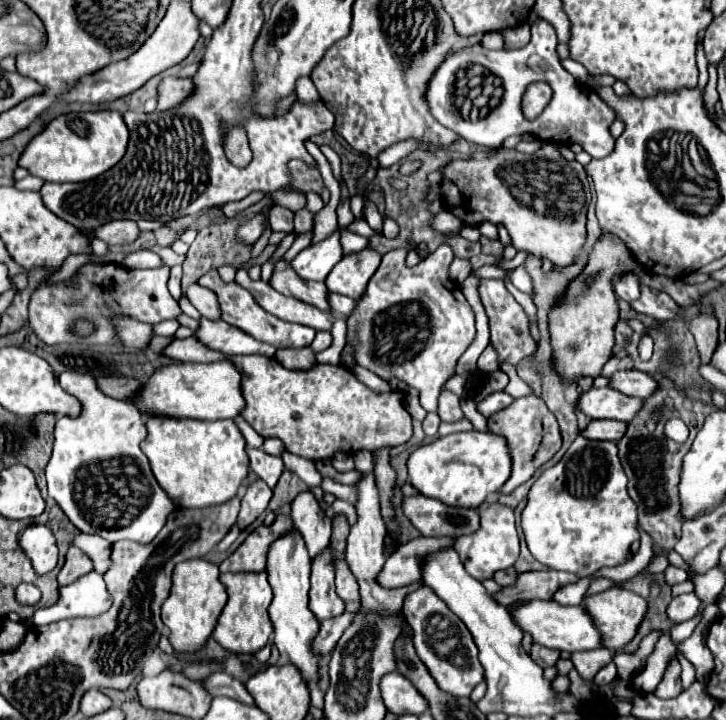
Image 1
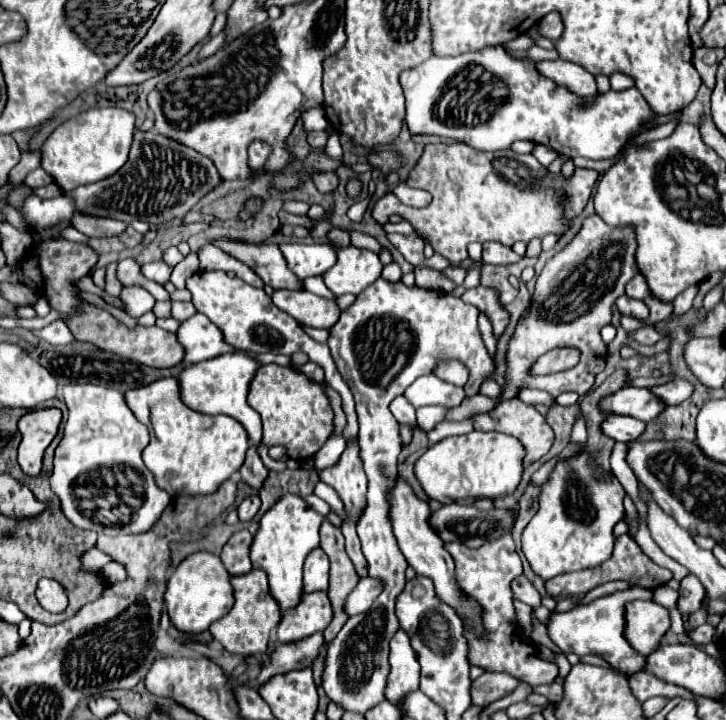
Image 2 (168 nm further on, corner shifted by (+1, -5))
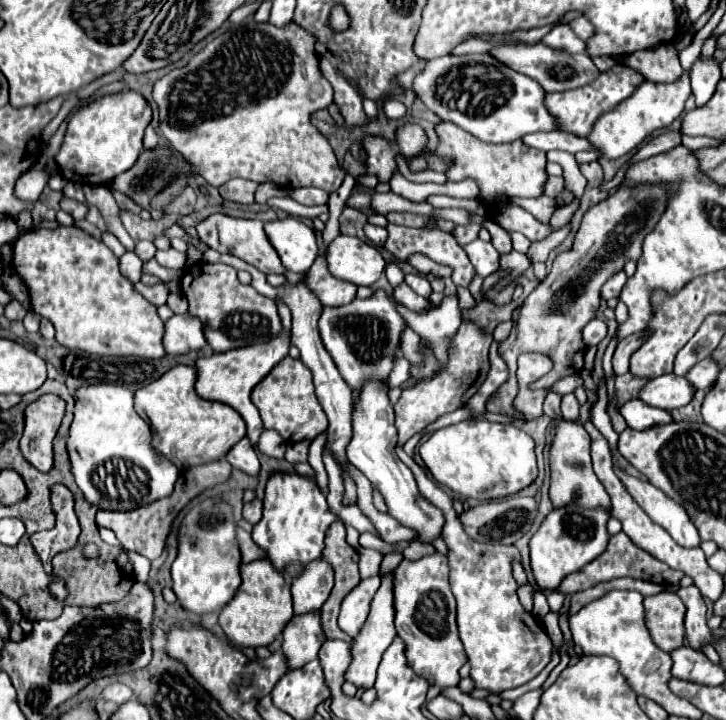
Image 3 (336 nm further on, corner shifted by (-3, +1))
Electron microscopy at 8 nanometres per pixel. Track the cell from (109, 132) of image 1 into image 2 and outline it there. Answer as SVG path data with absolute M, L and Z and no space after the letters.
M91 108L87 112L81 112L73 118L69 118L67 122L59 124L51 136L45 140L45 144L41 146L41 168L53 178L53 182L63 190L75 190L81 184L91 184L97 180L103 180L111 174L115 174L125 162L127 162L127 154L131 148L131 140L133 140L133 130L135 130L135 116L127 110L121 108Z

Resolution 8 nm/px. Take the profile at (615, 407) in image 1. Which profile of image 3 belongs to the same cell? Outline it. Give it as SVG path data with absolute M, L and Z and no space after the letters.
M663 374L649 380L639 398L651 406L673 410L685 406L693 398L693 394L695 390L687 378L677 374Z

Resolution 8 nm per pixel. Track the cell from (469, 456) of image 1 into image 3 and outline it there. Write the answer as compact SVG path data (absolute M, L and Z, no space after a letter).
M465 420L437 430L419 446L419 454L431 476L461 496L481 498L491 488L505 488L505 496L527 488L539 474L535 442L515 424L491 424L485 420Z

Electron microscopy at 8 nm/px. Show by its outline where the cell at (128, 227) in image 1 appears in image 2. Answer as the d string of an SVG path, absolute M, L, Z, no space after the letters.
M75 212L73 214L73 228L83 232L89 238L109 238L109 236L119 236L125 232L127 224L111 218L97 218L97 216L85 216Z

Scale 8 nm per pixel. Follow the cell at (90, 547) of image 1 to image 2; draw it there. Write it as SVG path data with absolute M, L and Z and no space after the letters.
M107 562L101 570L99 570L107 582L119 582L119 580L125 580L125 570L117 564L117 562Z

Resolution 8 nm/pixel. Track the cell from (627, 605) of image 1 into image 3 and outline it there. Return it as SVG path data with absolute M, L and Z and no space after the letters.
M659 592L645 598L645 622L653 636L653 642L665 650L677 650L685 638L685 604L677 594Z

